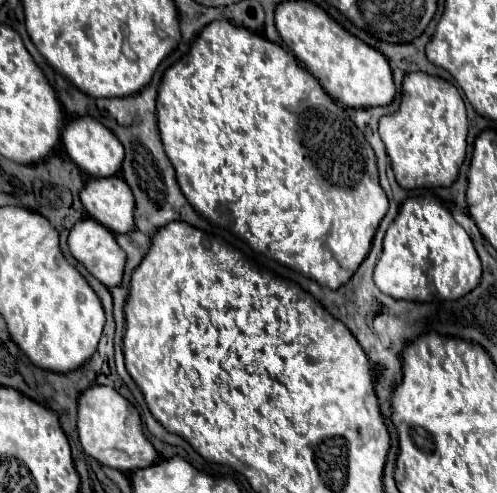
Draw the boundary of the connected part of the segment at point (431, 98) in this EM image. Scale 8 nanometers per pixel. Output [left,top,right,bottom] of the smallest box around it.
[379,72,467,188]

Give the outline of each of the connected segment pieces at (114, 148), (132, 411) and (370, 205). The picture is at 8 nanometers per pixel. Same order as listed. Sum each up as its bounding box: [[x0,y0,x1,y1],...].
[[61,116,123,178],[77,386,157,472],[157,20,389,288]]

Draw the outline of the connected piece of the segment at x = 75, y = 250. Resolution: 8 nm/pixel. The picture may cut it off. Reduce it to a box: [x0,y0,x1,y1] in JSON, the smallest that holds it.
[69,218,125,288]

